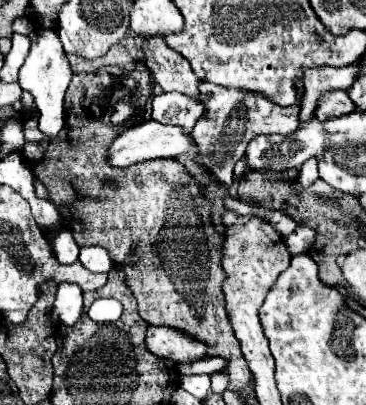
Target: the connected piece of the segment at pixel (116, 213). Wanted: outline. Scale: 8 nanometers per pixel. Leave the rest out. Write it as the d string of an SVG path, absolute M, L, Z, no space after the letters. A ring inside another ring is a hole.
M138 60L132 72L124 70L122 74L114 76L112 72L96 72L90 76L78 74L64 98L66 118L62 132L56 138L48 138L46 134L42 134L38 130L40 114L34 112L34 118L30 118L30 122L26 122L22 130L26 146L22 146L20 152L34 176L46 186L46 200L58 208L60 216L62 210L68 210L66 226L72 232L76 244L80 248L102 246L104 250L108 250L112 262L122 266L122 270L126 272L126 284L138 300L140 316L148 324L174 326L194 336L196 340L206 342L208 356L222 356L230 362L224 370L230 376L228 388L246 388L246 384L250 382L250 368L246 366L246 358L242 358L240 342L234 338L222 294L222 282L226 280L226 272L222 270L222 234L216 230L210 216L214 198L208 198L202 192L202 186L194 180L194 176L188 174L186 168L174 158L154 158L122 170L106 162L106 150L110 150L110 142L114 142L114 138L126 130L124 124L130 122L130 118L134 118L134 126L144 120L144 106L150 96L154 96L154 80L144 60ZM168 176L188 178L184 182L172 182ZM132 244L136 244L134 252L130 250Z

